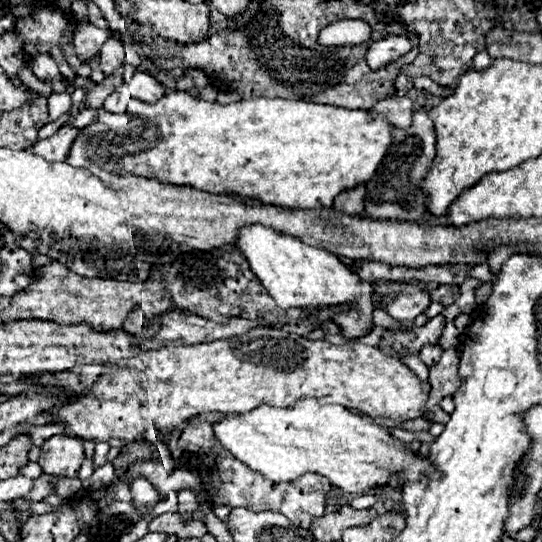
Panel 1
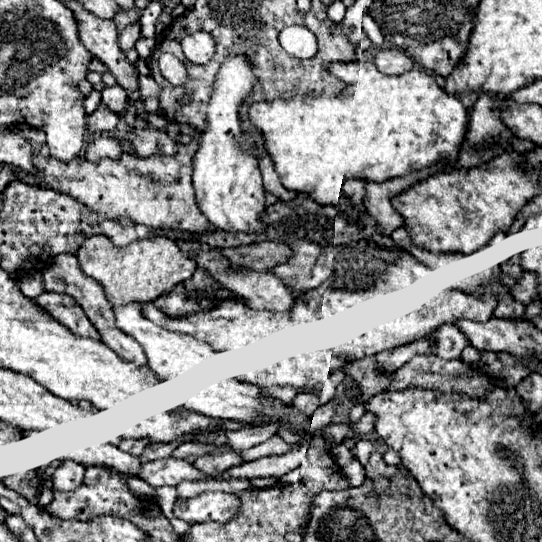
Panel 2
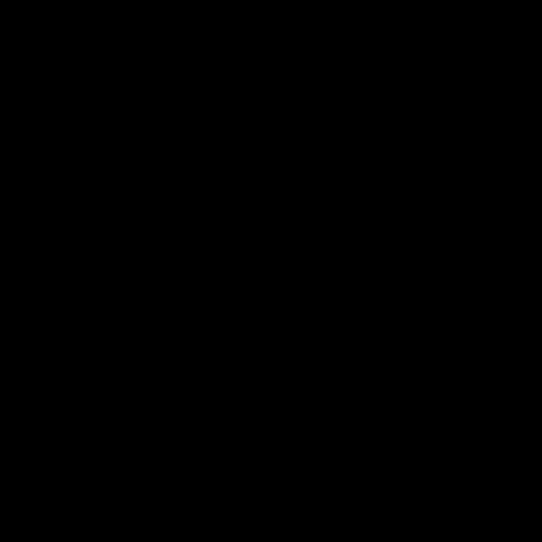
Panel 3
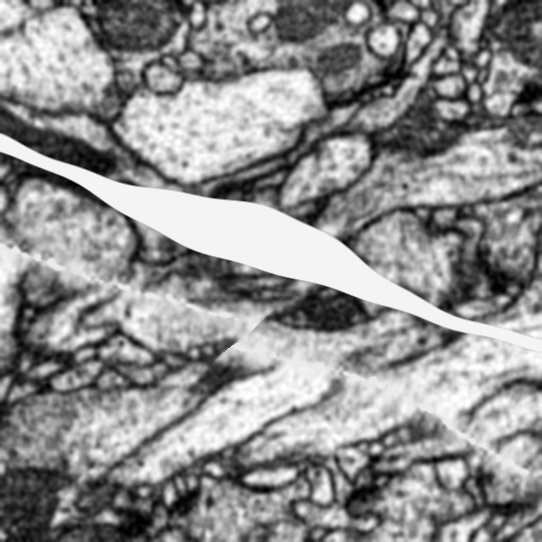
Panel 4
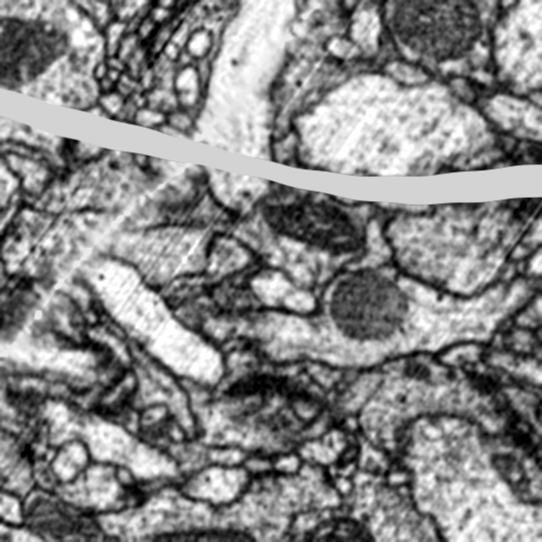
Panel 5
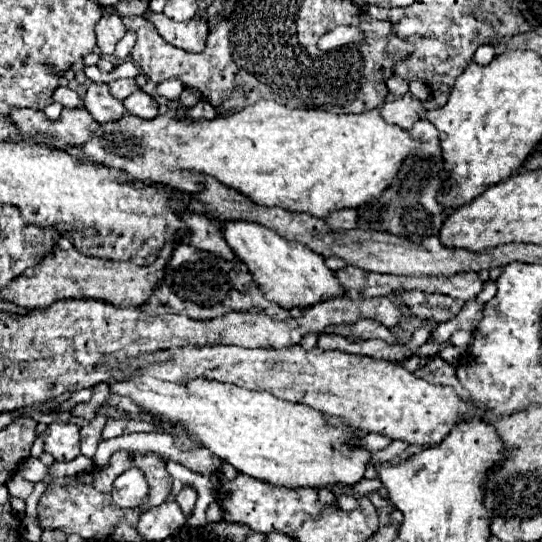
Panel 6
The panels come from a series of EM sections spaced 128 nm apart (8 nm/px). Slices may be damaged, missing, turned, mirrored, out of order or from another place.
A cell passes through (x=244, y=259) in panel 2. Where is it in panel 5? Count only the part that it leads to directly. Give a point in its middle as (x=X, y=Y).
(x=227, y=258)

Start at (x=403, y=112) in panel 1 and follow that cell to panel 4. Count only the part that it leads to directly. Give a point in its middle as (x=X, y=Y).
(x=160, y=80)

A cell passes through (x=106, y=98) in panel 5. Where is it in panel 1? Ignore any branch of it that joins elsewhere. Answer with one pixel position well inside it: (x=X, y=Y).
(x=118, y=102)

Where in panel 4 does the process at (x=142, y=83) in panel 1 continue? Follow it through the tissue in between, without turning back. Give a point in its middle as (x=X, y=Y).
(x=453, y=86)

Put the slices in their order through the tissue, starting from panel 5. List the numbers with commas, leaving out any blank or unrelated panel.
5, 2, 4, 6, 1

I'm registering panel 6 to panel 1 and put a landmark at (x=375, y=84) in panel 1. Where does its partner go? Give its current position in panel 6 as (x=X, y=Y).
(x=376, y=95)

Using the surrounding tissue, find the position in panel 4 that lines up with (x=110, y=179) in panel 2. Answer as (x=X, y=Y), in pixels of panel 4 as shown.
(x=451, y=148)

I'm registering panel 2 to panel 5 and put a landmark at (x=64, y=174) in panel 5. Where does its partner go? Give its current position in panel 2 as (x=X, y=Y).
(x=62, y=153)

